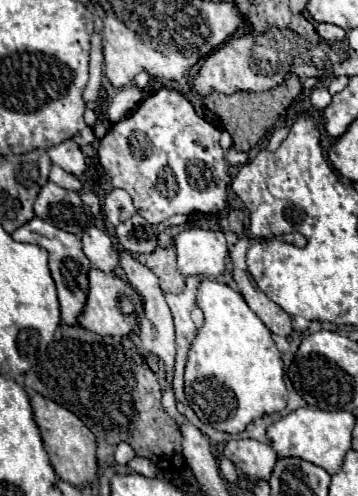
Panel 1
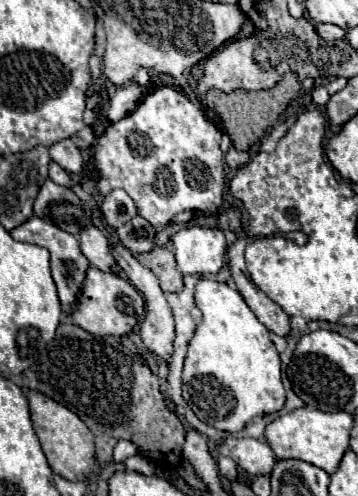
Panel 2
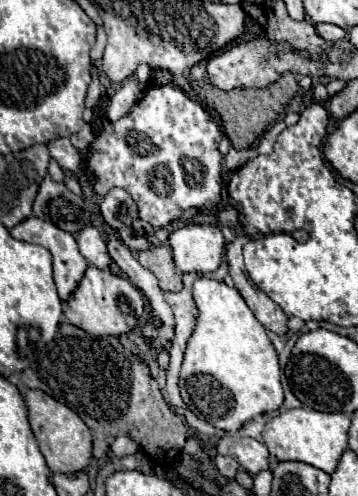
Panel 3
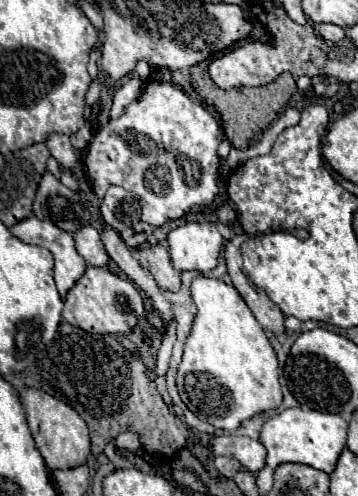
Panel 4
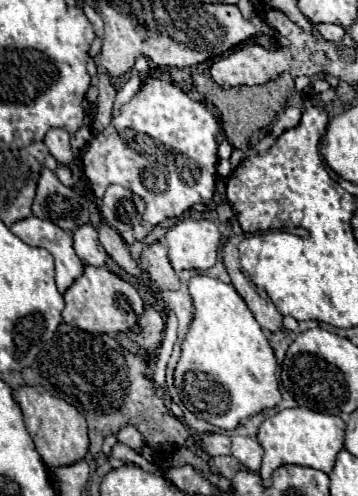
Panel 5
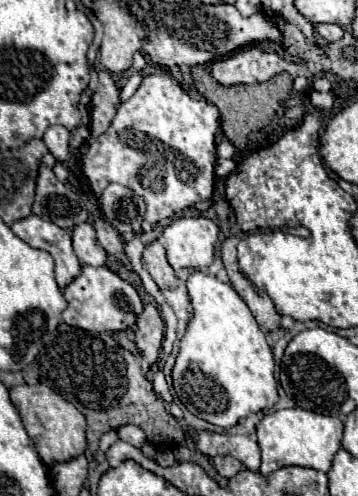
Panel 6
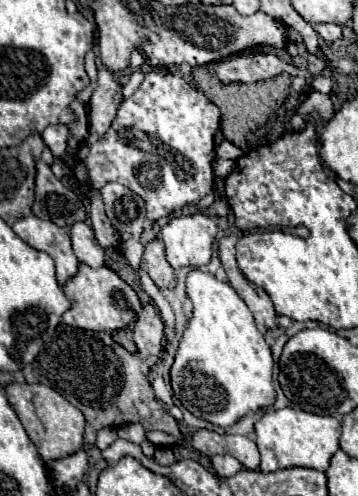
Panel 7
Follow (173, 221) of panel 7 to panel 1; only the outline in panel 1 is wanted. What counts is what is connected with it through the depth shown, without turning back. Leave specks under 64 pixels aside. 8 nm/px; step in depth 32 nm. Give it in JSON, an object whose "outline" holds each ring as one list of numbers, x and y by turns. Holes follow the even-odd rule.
{"outline":[[190,228,174,236,178,270,184,276,218,276,226,268,228,244,220,230]]}

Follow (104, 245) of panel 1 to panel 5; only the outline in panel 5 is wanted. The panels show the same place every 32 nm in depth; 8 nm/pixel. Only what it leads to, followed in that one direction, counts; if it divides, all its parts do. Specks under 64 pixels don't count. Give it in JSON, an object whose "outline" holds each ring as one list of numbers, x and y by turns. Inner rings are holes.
{"outline":[[82,224,74,230,74,250,84,264,90,266,104,266,108,254,104,252,102,244,98,242,96,228,90,224]]}

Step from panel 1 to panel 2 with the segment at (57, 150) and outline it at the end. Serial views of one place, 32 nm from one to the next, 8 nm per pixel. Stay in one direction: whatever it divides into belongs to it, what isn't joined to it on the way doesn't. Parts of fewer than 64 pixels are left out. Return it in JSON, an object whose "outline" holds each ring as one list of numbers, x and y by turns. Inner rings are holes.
{"outline":[[60,140,60,142,54,142,50,148,50,158,60,164,60,168,64,168,66,172,70,174,78,174,84,166,84,160,82,160,82,152,72,144,72,140]]}

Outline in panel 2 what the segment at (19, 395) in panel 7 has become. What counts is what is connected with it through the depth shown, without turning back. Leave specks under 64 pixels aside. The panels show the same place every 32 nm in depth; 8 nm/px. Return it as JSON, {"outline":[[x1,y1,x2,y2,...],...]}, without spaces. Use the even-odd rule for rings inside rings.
{"outline":[[28,392,26,398,30,404,32,426,36,430,36,436,42,444,42,452,46,454,50,468,68,480,84,480,94,466,94,436,88,426,66,406,54,402,42,392]]}

